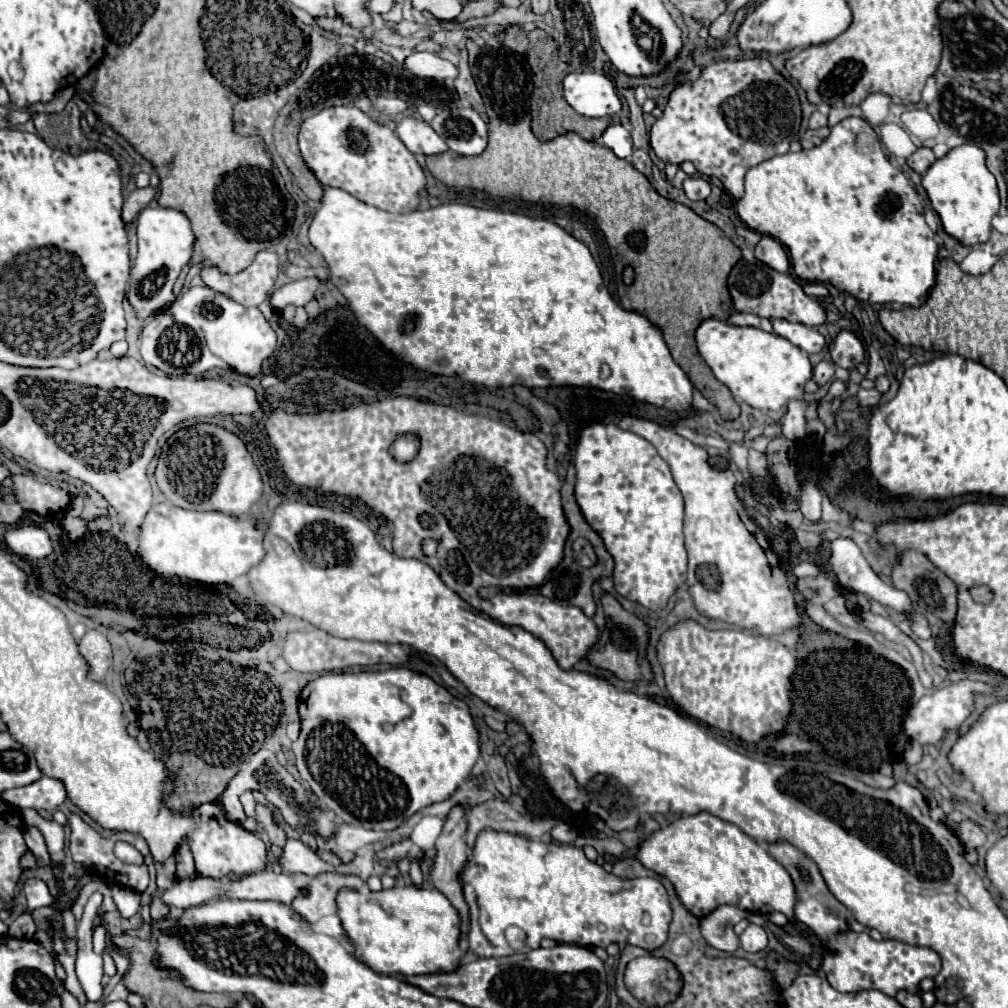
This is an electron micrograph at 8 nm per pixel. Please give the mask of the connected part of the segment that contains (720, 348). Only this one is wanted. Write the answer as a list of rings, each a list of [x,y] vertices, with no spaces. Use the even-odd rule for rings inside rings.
[[[707,318],[697,328],[697,348],[711,372],[723,382],[737,402],[761,410],[781,410],[789,400],[803,400],[803,388],[811,380],[809,356],[789,340],[759,328],[741,328]]]

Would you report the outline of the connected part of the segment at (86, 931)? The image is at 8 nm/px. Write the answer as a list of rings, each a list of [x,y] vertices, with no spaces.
[[[95,892],[89,902],[85,904],[83,918],[77,922],[77,938],[79,938],[79,950],[77,950],[77,962],[75,962],[75,972],[77,978],[83,986],[83,992],[87,1000],[97,1002],[103,994],[101,978],[103,978],[103,960],[99,954],[93,952],[91,948],[91,934],[93,934],[93,924],[97,918],[97,910],[103,902],[103,894]]]

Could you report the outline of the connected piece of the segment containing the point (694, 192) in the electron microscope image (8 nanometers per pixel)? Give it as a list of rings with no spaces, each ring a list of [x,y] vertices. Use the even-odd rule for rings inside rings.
[[[689,176],[683,182],[683,190],[687,194],[689,200],[705,200],[711,194],[711,186],[707,180],[697,178],[697,176]]]

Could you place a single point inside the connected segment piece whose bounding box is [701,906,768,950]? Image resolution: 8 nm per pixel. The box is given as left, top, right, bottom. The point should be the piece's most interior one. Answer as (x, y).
(716, 925)

